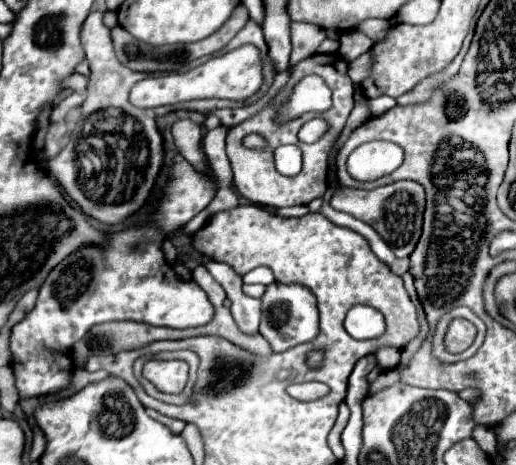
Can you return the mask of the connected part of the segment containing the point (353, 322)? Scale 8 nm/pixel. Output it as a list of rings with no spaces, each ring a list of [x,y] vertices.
[[[355,306],[348,311],[344,327],[353,338],[377,338],[385,332],[385,320],[371,306]]]

